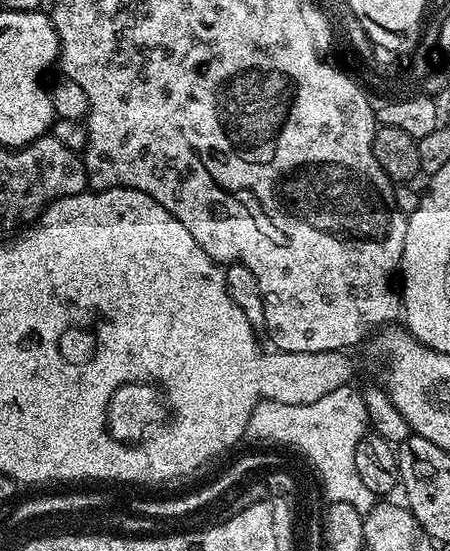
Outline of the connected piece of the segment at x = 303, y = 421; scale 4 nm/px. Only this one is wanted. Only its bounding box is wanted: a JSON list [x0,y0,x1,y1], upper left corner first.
[245,384,378,516]

